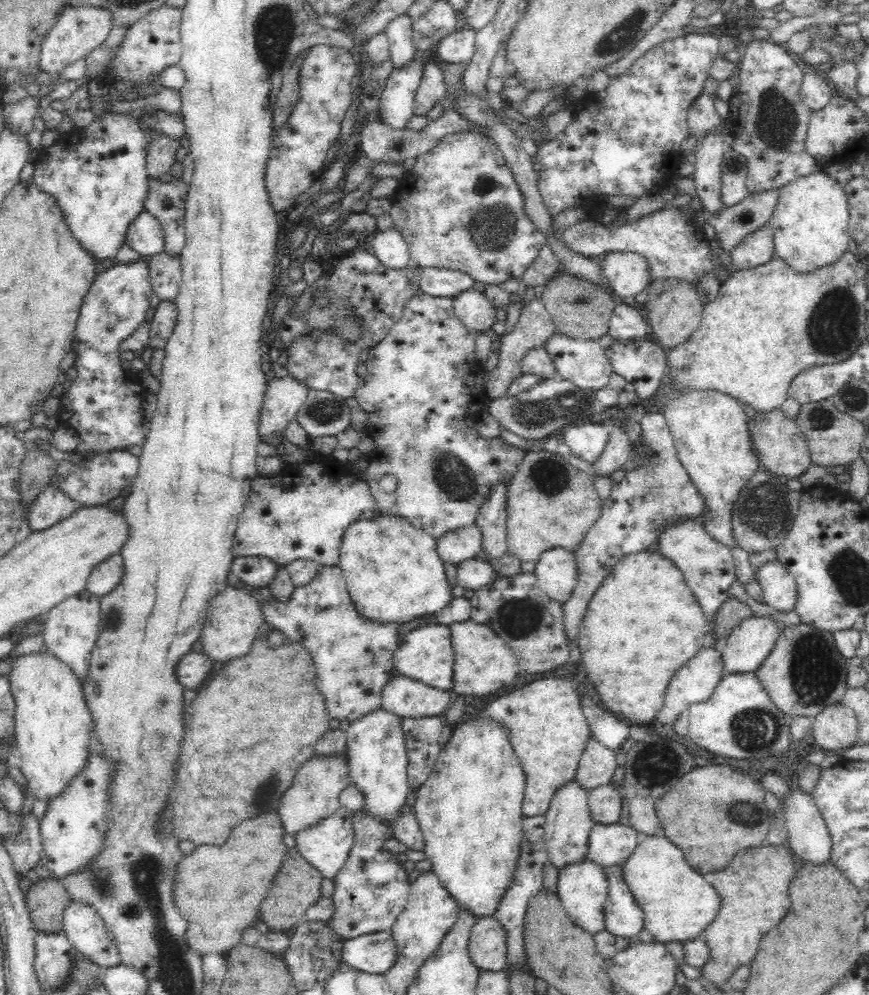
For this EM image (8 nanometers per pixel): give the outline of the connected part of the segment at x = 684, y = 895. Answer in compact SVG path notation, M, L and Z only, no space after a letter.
M662 834L640 837L640 841L634 848L634 852L626 859L623 879L634 896L634 901L643 911L643 923L646 930L654 937L654 941L660 943L687 942L702 936L706 926L714 920L716 912L721 908L718 892L704 882L704 878L694 872L686 860L684 854Z

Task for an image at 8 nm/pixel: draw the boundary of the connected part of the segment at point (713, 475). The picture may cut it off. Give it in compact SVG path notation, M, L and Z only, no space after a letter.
M696 390L674 397L662 408L678 461L704 499L698 520L706 533L730 552L738 547L732 524L734 503L752 476L763 468L753 448L743 407L726 394Z

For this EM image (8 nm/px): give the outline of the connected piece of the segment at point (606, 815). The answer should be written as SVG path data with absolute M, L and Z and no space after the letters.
M613 783L594 786L588 790L587 801L591 810L592 818L596 823L618 823L622 801Z

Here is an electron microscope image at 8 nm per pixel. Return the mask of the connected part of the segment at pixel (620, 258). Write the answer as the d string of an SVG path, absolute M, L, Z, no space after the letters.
M608 252L601 258L600 266L610 293L622 301L631 301L649 285L646 259L640 254Z

